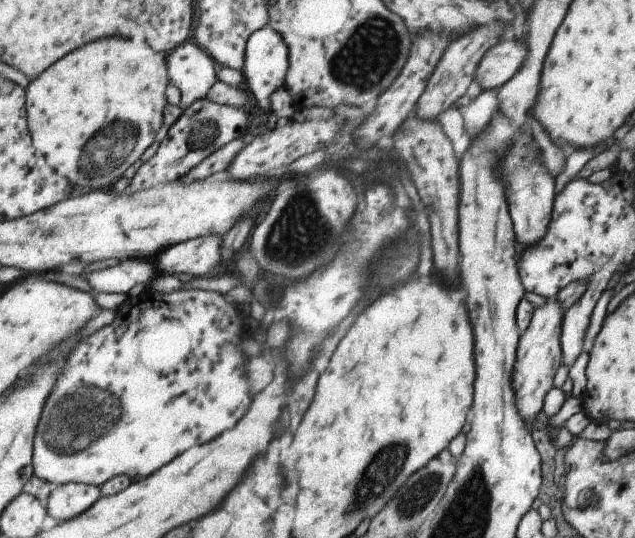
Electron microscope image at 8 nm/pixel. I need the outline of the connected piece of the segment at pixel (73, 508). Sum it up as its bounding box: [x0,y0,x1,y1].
[48,482,103,522]

